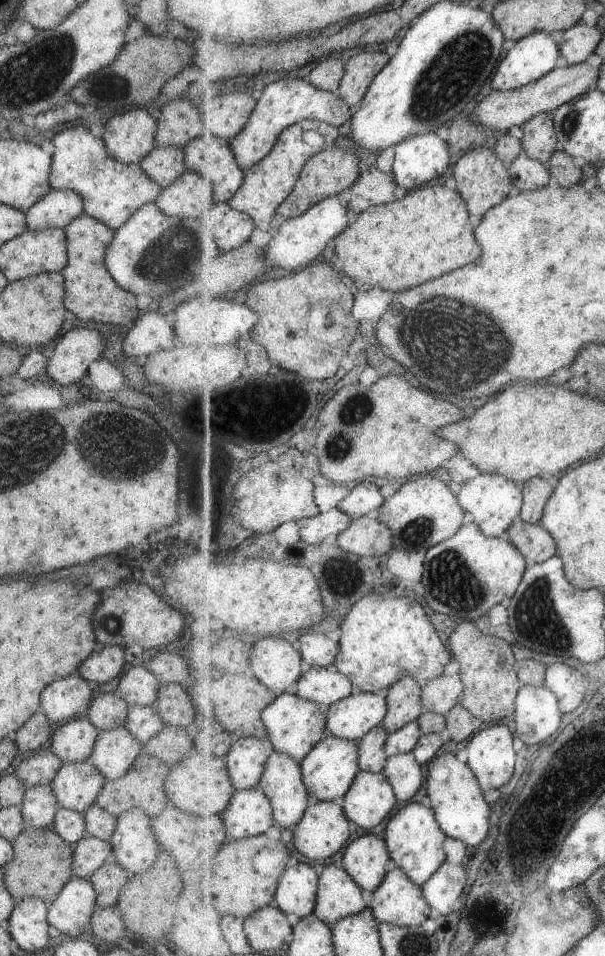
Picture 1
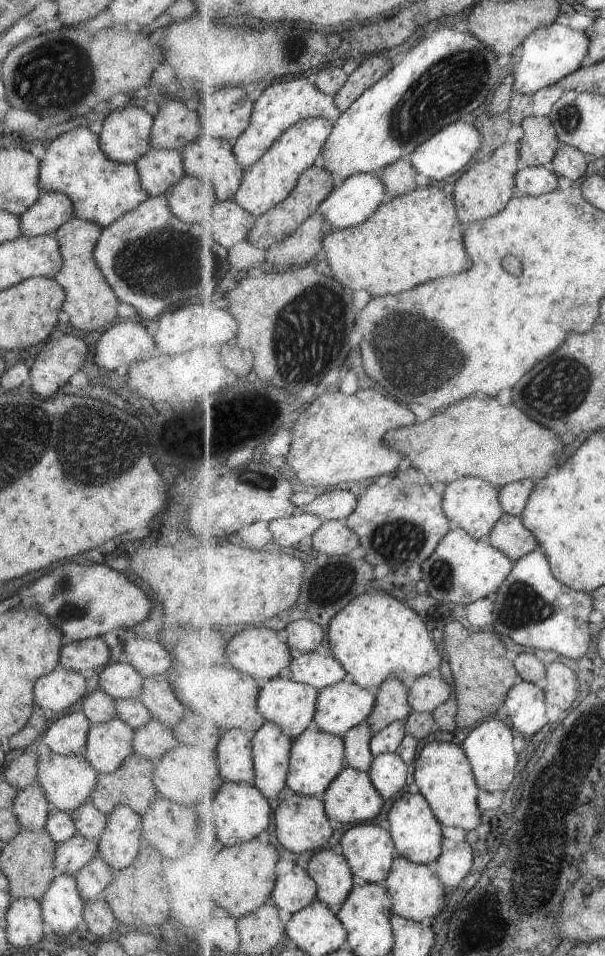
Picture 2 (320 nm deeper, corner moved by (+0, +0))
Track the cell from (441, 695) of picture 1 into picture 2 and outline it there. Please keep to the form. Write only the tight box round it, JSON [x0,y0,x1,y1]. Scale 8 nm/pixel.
[410,673,455,712]

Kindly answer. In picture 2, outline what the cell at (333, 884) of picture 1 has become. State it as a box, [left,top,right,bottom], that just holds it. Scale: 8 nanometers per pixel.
[308,850,357,911]

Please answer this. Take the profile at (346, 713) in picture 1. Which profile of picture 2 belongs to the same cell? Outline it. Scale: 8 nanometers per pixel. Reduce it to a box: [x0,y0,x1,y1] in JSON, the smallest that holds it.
[315,680,377,737]

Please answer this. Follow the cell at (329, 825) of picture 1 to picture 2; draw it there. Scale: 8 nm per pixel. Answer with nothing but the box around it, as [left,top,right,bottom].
[275,795,333,852]

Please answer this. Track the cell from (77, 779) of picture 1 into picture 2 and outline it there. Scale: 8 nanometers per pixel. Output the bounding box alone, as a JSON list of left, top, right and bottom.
[36,750,98,812]

